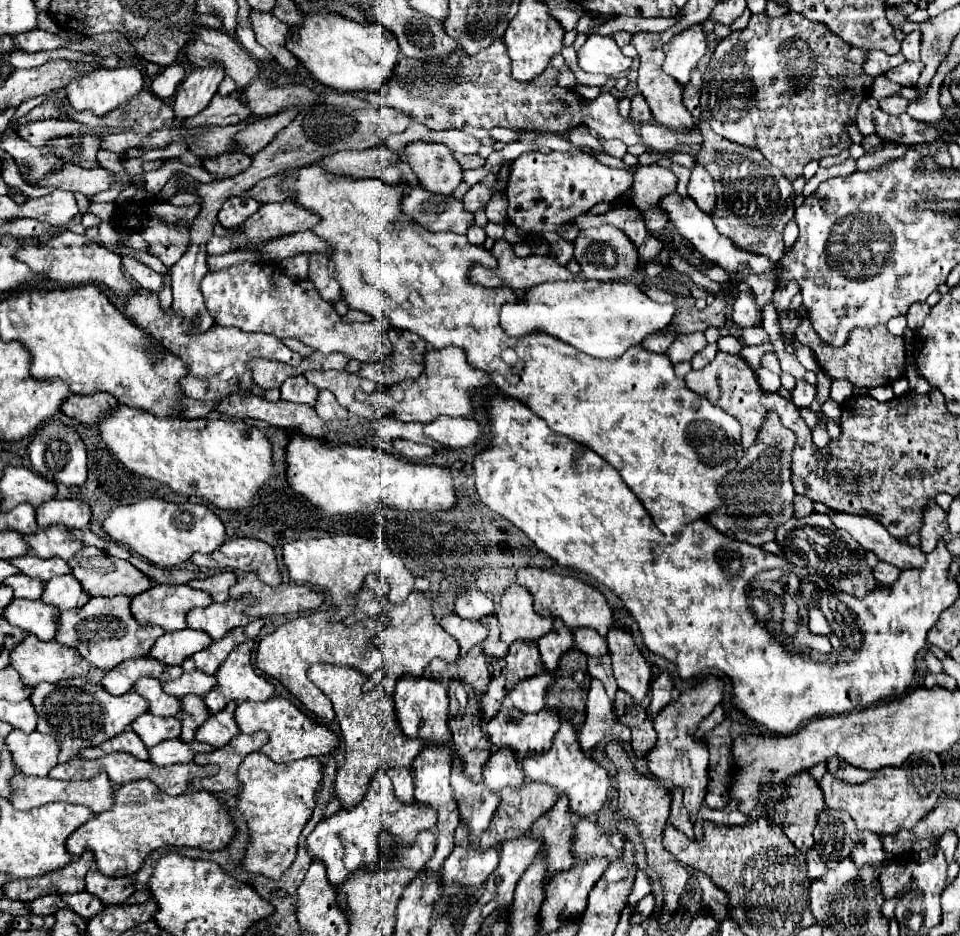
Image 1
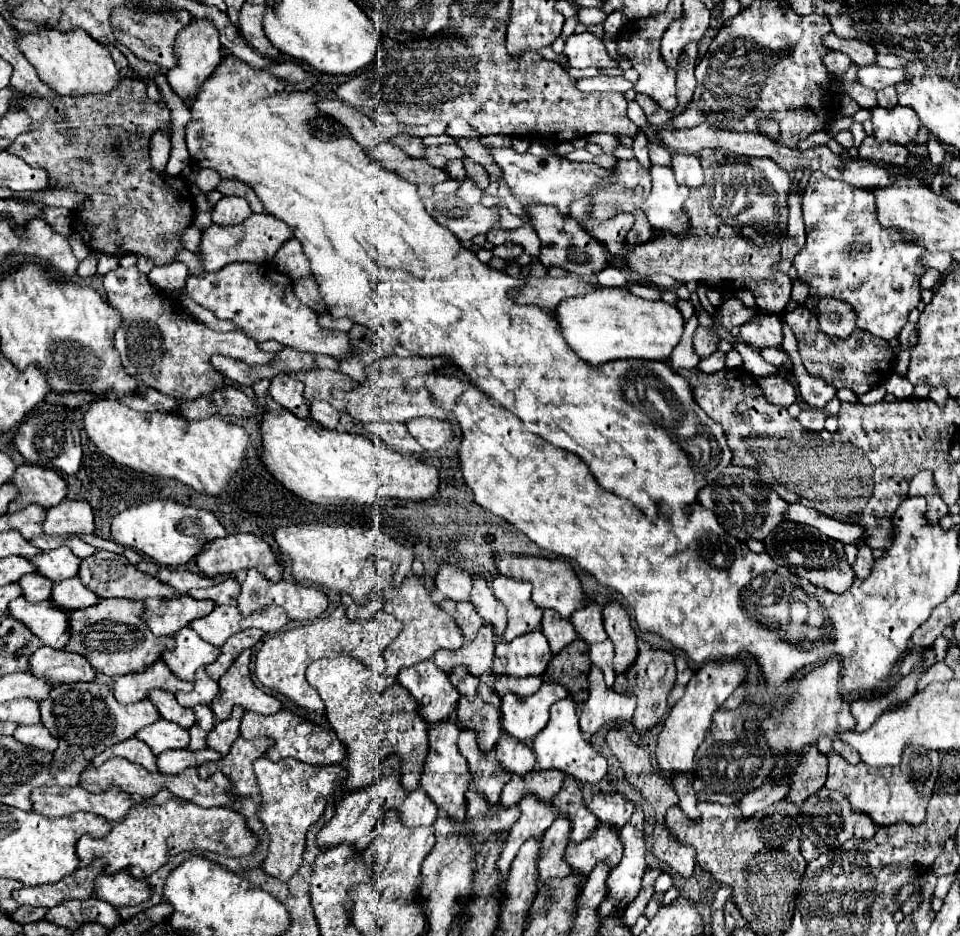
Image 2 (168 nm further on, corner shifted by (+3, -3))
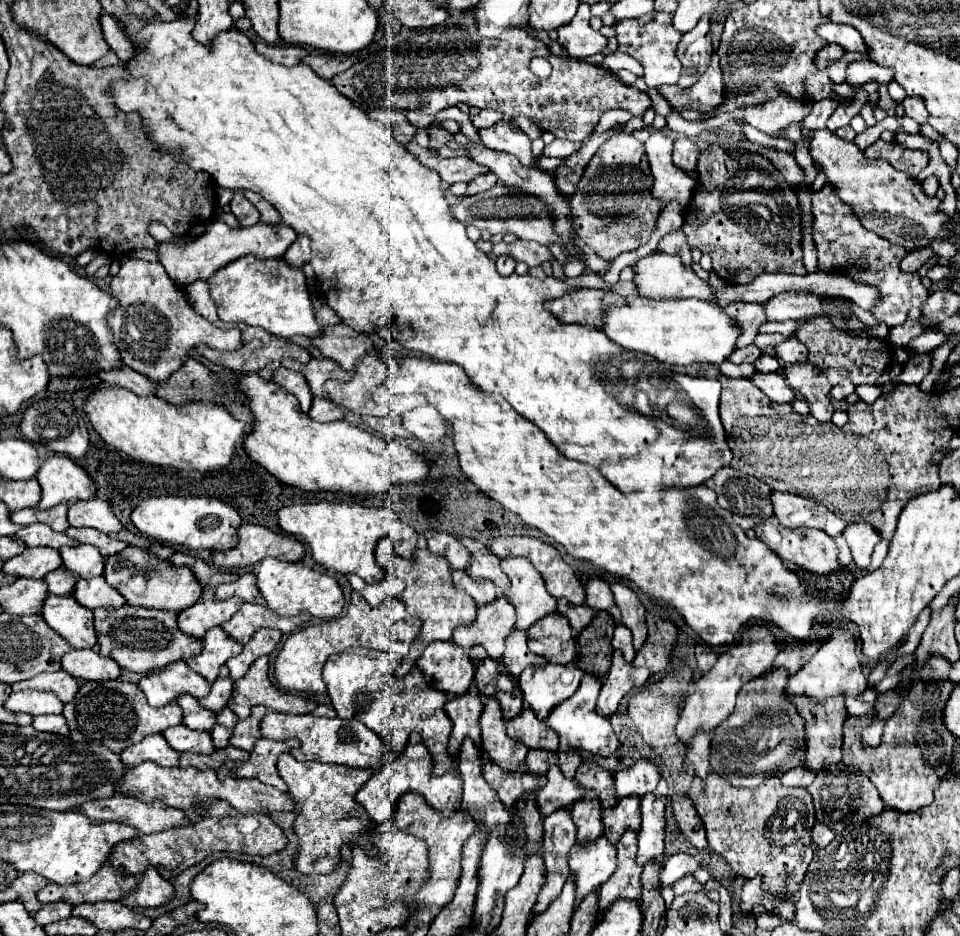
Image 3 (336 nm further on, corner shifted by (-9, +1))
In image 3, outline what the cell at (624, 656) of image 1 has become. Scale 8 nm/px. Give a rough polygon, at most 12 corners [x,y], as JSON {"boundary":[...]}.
{"boundary":[[611,583],[621,623],[639,649],[647,637],[645,609],[633,589]]}

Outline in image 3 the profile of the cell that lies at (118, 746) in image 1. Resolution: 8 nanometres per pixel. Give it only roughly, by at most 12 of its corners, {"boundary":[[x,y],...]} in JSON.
{"boundary":[[151,735],[121,753],[127,767],[153,761],[161,767],[179,767],[179,753]]}

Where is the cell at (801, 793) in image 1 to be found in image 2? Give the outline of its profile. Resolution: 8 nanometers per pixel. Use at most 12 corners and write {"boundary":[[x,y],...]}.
{"boundary":[[807,749],[799,769],[789,775],[787,801],[803,803],[821,791],[827,757]]}

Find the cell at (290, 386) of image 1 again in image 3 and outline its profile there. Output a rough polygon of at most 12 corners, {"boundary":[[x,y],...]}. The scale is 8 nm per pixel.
{"boundary":[[279,367],[273,381],[299,399],[303,413],[313,395],[301,373]]}

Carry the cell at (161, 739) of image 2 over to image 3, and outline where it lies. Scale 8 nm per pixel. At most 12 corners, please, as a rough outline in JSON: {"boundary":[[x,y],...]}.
{"boundary":[[185,725],[165,729],[163,737],[179,753],[215,751],[207,731]]}

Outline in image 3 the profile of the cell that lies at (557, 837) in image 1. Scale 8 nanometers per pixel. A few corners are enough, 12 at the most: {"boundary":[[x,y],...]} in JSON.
{"boundary":[[595,761],[583,763],[575,779],[599,793],[601,805],[617,803],[613,773]]}

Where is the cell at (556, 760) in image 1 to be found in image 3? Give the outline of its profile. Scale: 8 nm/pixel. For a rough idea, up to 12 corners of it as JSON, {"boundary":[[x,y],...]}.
{"boundary":[[583,675],[547,725],[563,751],[609,757],[619,739],[595,711],[601,681]]}

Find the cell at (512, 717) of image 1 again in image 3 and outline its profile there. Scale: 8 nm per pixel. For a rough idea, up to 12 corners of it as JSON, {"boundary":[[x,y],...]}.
{"boundary":[[575,663],[527,667],[519,675],[525,701],[547,719],[577,691]]}

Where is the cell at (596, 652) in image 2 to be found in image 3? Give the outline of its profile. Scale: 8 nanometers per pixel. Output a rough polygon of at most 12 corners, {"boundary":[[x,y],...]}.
{"boundary":[[617,625],[613,649],[621,649],[627,661],[633,661],[635,647],[631,631]]}

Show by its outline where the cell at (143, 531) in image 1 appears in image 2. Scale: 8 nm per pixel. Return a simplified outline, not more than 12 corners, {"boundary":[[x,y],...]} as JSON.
{"boundary":[[167,499],[111,521],[115,543],[179,567],[227,537],[207,509]]}

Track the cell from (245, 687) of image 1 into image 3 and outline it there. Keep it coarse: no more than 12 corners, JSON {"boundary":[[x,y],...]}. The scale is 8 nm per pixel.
{"boundary":[[259,657],[233,683],[229,709],[247,719],[251,707],[313,713],[317,703],[283,693],[269,681],[269,657]]}

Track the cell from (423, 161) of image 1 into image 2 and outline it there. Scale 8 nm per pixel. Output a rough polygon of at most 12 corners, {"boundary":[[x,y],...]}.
{"boundary":[[395,137],[409,157],[425,159],[425,145],[419,137]]}

